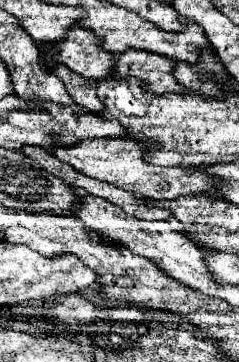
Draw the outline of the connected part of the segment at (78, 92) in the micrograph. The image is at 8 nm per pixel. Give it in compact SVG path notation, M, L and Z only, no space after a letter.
M54 64L52 71L54 74L60 76L60 80L64 82L68 94L72 96L72 100L74 100L78 106L84 106L84 108L88 108L88 110L92 110L92 112L100 112L102 102L100 102L98 96L96 96L96 82L84 80L84 76L72 72L72 70L64 64Z

